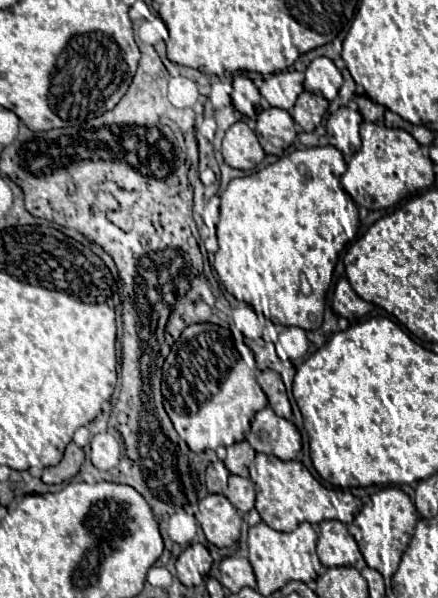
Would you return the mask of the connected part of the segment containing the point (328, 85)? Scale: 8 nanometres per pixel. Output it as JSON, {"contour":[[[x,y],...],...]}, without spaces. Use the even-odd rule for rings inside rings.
{"contour":[[[317,57],[305,71],[305,91],[323,95],[327,101],[335,99],[343,85],[341,71],[329,57]]]}

